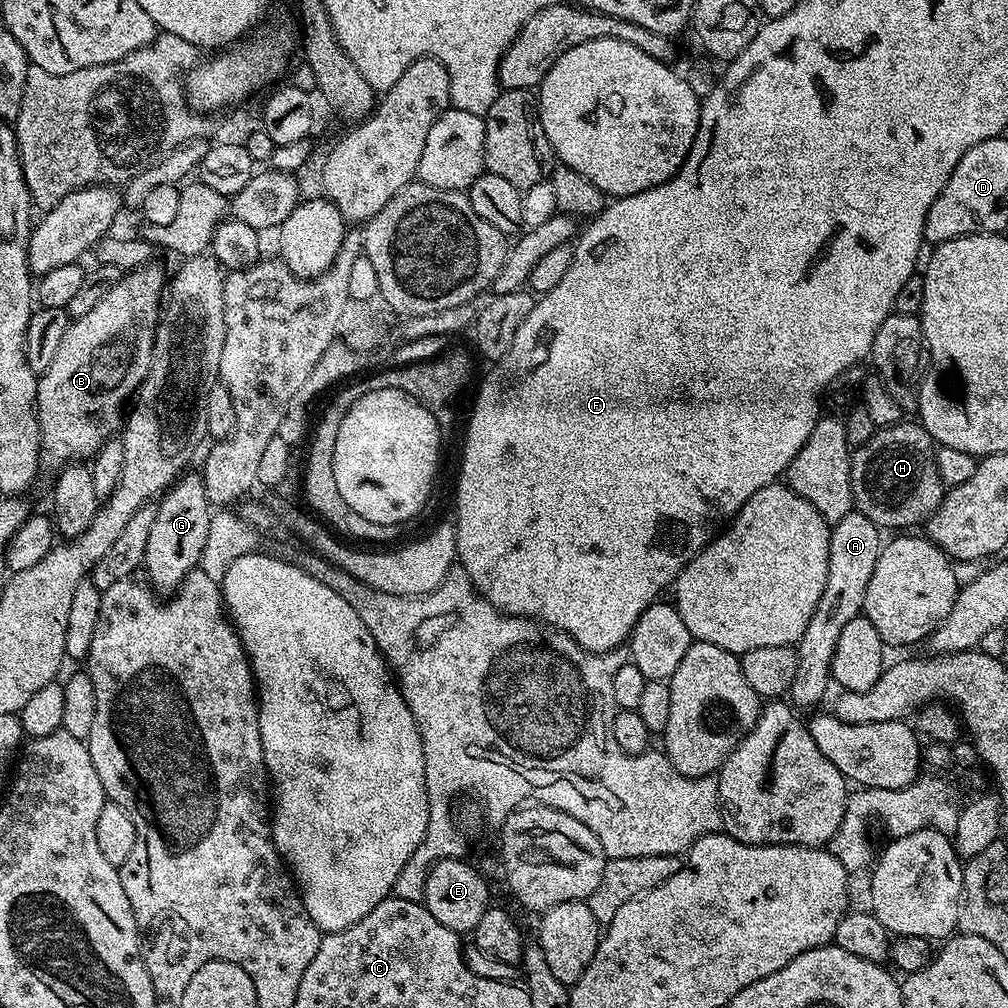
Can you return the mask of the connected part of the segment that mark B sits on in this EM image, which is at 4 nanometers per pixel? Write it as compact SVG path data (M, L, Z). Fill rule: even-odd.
M155 266L133 268L121 275L120 281L82 318L69 323L58 354L46 371L39 373L36 382L36 413L40 423L40 451L45 465L59 470L73 462L95 457L100 447L121 431L125 419L124 400L135 397L140 383L152 365L152 348L156 344L156 325L162 319L162 301L166 296L166 276Z

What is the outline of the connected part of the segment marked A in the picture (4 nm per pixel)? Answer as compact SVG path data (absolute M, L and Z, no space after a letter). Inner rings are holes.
M848 512L846 518L831 525L831 529L830 570L826 570L826 586L822 590L822 598L818 598L814 618L810 618L806 626L806 634L802 634L799 644L795 645L796 673L790 689L790 703L796 710L812 708L815 704L817 707L823 701L832 674L838 634L842 634L842 626L849 624L850 618L863 613L866 586L870 586L870 574L874 574L882 547L881 529L861 512Z

